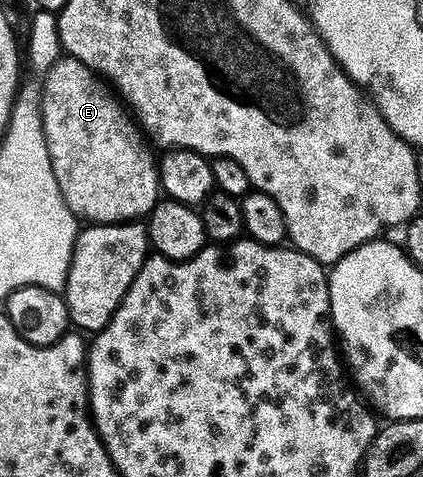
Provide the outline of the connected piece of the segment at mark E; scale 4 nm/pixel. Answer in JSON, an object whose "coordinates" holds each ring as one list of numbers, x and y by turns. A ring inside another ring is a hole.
{"coordinates":[[60,58,54,65,46,69,45,76,47,76,47,81,45,81,44,84,41,84,43,129,45,130,45,138,47,139,49,154,51,155,51,161,53,162,53,174,57,174,57,186,61,186,61,194,65,198,65,202,69,206,71,213,80,221,86,222,88,225,129,224,150,217,151,212,159,205,161,199,160,165,157,163,157,156,154,156,154,154,151,153,152,145,149,143,148,137,141,131,140,125,133,119,132,113,116,99,112,89,108,87,103,80,96,76,95,73,90,72,81,62,77,62,70,58]]}

